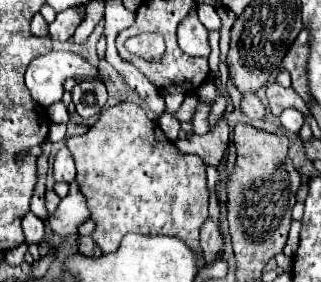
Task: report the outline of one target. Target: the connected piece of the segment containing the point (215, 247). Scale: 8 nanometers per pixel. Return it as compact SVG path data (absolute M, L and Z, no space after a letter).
M208 217L208 221L206 221L206 223L202 225L202 229L200 229L200 247L202 247L204 257L206 257L208 263L216 257L216 253L220 251L220 245L222 245L222 239L220 239L220 235L218 235L218 227L216 227L216 223Z

